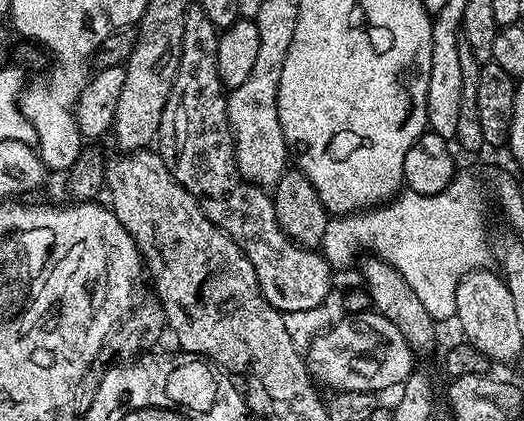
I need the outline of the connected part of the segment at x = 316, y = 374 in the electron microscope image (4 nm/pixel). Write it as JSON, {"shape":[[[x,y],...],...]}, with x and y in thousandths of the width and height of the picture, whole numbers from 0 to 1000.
{"shape":[[[693,741],[647,753],[645,762],[594,817],[588,834],[588,876],[594,898],[609,910],[624,907],[632,929],[689,926],[693,931],[723,931],[742,917],[765,919],[779,891],[792,876],[794,843],[790,824],[779,819],[771,798],[763,798],[763,779],[748,770],[733,748],[719,741]]]}

